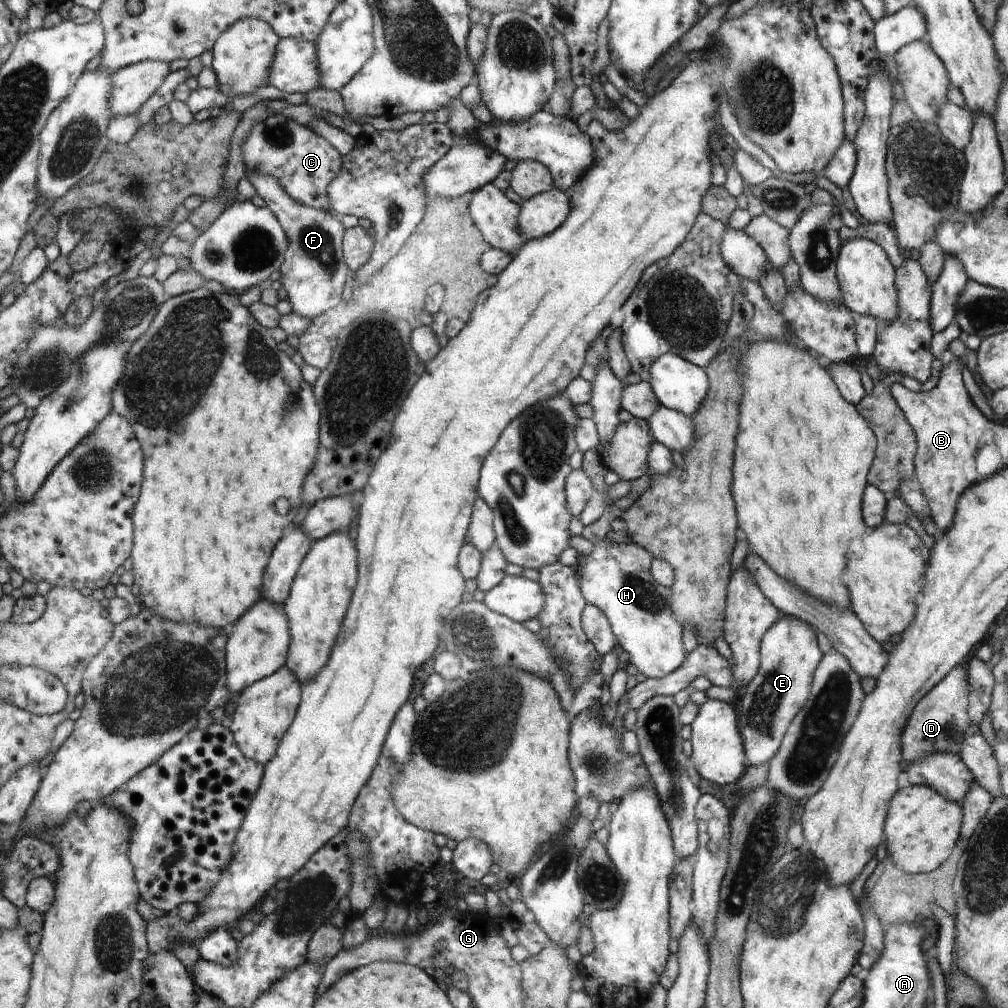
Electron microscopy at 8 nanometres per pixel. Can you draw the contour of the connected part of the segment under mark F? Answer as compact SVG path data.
M252 170L247 172L247 176L257 195L278 218L286 235L288 248L284 252L284 262L279 268L279 281L287 292L286 300L291 306L292 313L312 321L314 316L324 314L342 298L342 286L348 278L348 268L344 264L343 254L344 228L332 213L304 206L290 198L280 186L280 182L270 174L260 174Z

